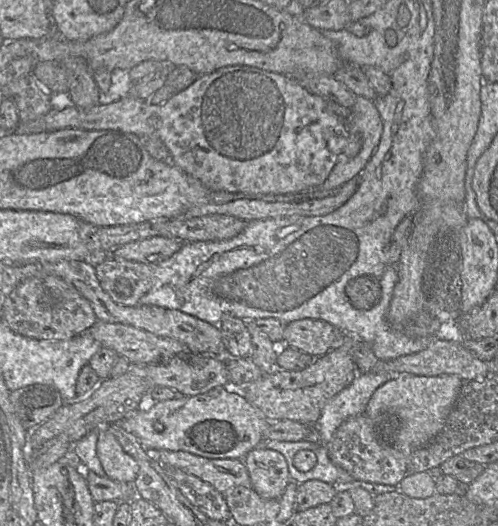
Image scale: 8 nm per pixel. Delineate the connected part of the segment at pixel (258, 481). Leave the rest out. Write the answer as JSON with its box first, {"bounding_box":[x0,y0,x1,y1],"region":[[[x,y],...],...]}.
{"bounding_box":[243,446,290,499],"region":[[[258,446],[243,458],[252,489],[264,499],[279,498],[290,482],[284,456],[274,450]]]}

